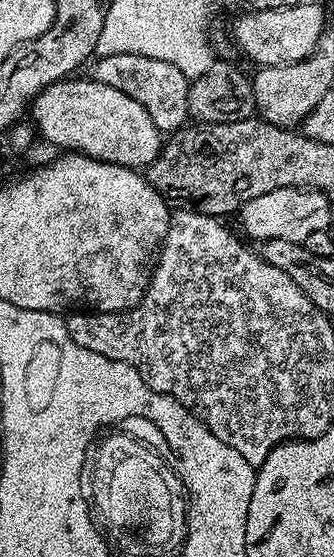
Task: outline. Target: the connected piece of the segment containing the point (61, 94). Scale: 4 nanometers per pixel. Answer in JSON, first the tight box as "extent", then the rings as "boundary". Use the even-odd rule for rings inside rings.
{"extent":[31,77,163,169],"boundary":[[[70,77],[62,79],[60,83],[53,83],[47,89],[43,89],[34,97],[31,104],[31,115],[33,111],[33,119],[31,118],[32,126],[35,128],[36,134],[41,135],[50,143],[53,147],[61,147],[57,149],[64,149],[69,153],[80,153],[83,155],[89,155],[93,159],[99,159],[104,163],[114,163],[115,165],[123,165],[124,167],[131,167],[134,169],[148,168],[149,164],[155,161],[155,157],[159,157],[161,148],[163,146],[163,132],[159,130],[155,121],[147,113],[147,109],[143,109],[143,105],[139,105],[139,101],[131,101],[131,97],[127,97],[127,93],[123,93],[119,89],[111,89],[111,85],[103,85],[98,83],[96,79],[92,77],[86,77],[86,79],[77,79],[78,77]]]}

